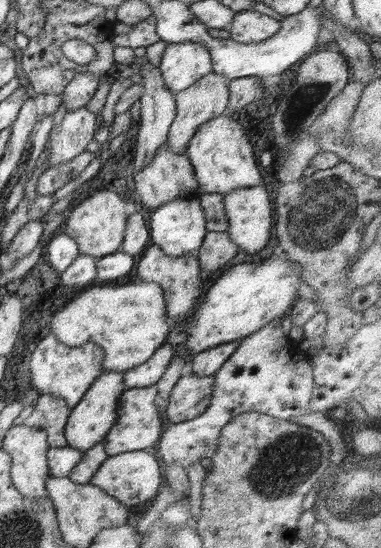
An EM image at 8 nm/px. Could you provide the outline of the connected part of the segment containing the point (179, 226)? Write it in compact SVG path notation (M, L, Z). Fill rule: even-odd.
M198 190L186 197L171 199L169 204L155 209L149 216L149 232L151 244L156 244L169 256L178 257L187 253L196 254L196 250L203 244L203 240L209 232L206 228L206 218L200 203Z

